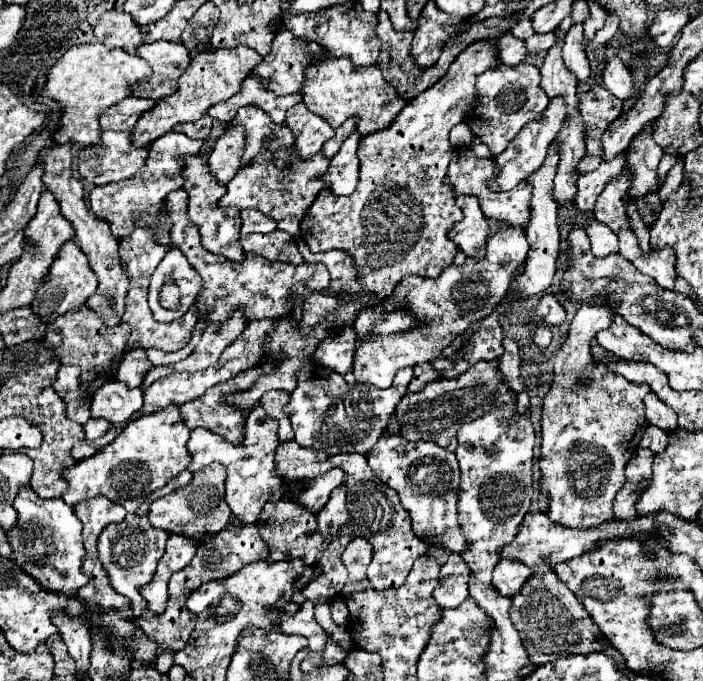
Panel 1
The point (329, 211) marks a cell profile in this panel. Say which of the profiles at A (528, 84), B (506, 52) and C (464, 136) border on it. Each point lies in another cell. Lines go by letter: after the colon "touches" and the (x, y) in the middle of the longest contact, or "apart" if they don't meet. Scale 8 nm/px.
A: touches (474, 90)
B: touches (497, 51)
C: touches (449, 133)

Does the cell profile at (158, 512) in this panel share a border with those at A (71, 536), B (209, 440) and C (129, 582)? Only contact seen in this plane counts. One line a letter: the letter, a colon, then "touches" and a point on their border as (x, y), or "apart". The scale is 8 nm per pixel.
A: apart
B: touches (224, 484)
C: touches (151, 523)

